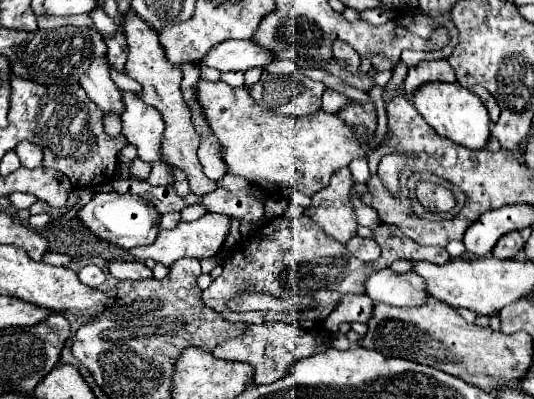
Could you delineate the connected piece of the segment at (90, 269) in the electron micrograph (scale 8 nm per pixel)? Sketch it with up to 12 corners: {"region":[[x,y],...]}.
{"region":[[90,264],[80,270],[86,286],[98,288],[106,280],[98,266]]}

